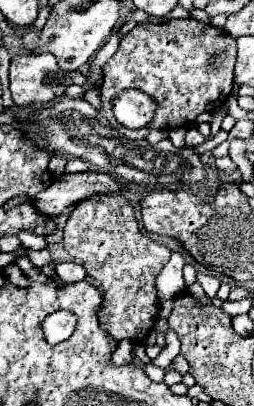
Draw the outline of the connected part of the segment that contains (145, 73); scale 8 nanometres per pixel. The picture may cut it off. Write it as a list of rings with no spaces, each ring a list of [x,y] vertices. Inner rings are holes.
[[[194,18],[168,20],[164,24],[140,22],[122,38],[118,52],[104,66],[104,82],[100,88],[100,112],[110,122],[110,126],[118,126],[110,108],[110,98],[122,88],[138,88],[158,102],[158,110],[146,130],[128,130],[126,138],[146,138],[150,130],[168,132],[172,128],[190,126],[202,112],[212,112],[226,102],[232,92],[234,62],[236,40],[224,34],[224,30],[218,30],[210,24],[198,22]],[[218,50],[224,50],[228,58],[220,68],[212,68],[208,60]]]

